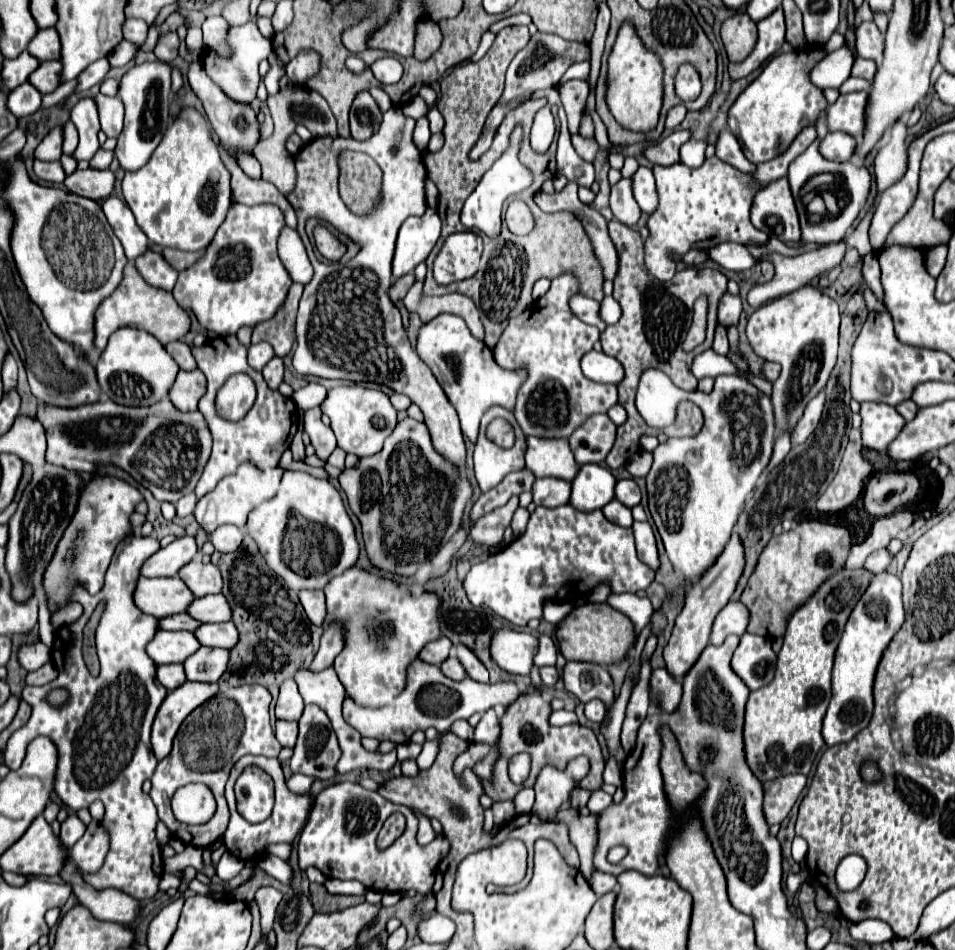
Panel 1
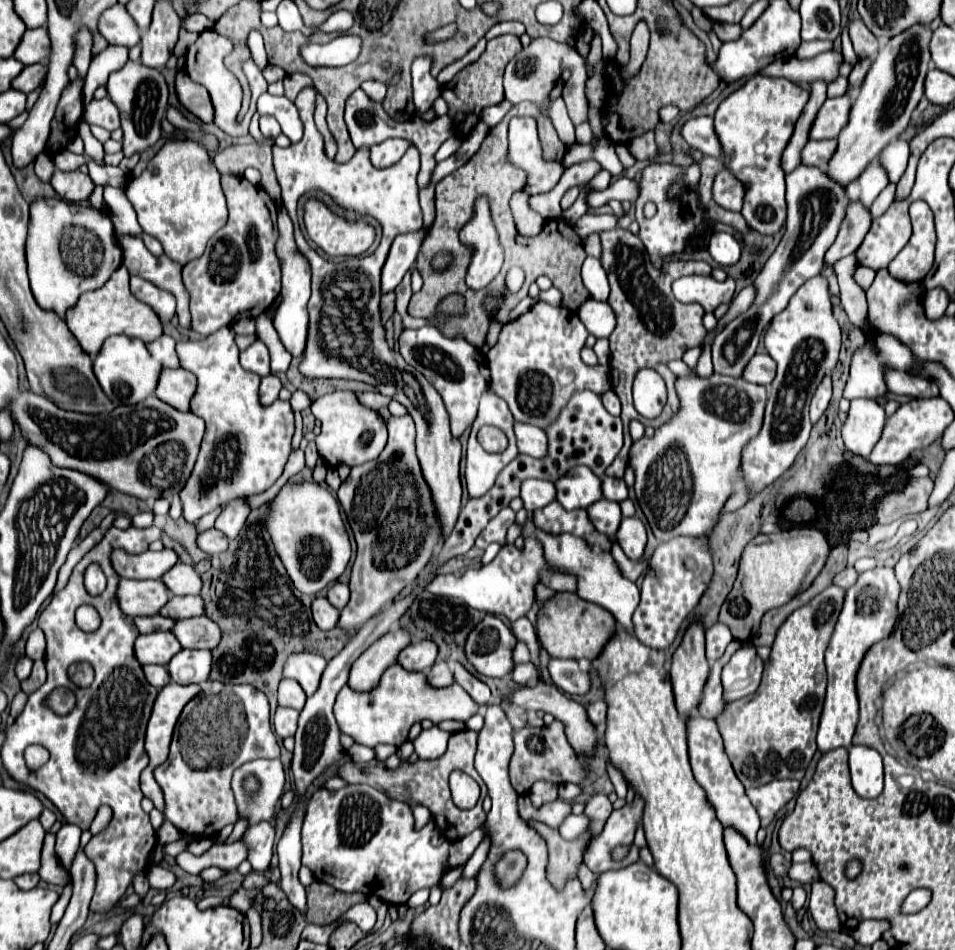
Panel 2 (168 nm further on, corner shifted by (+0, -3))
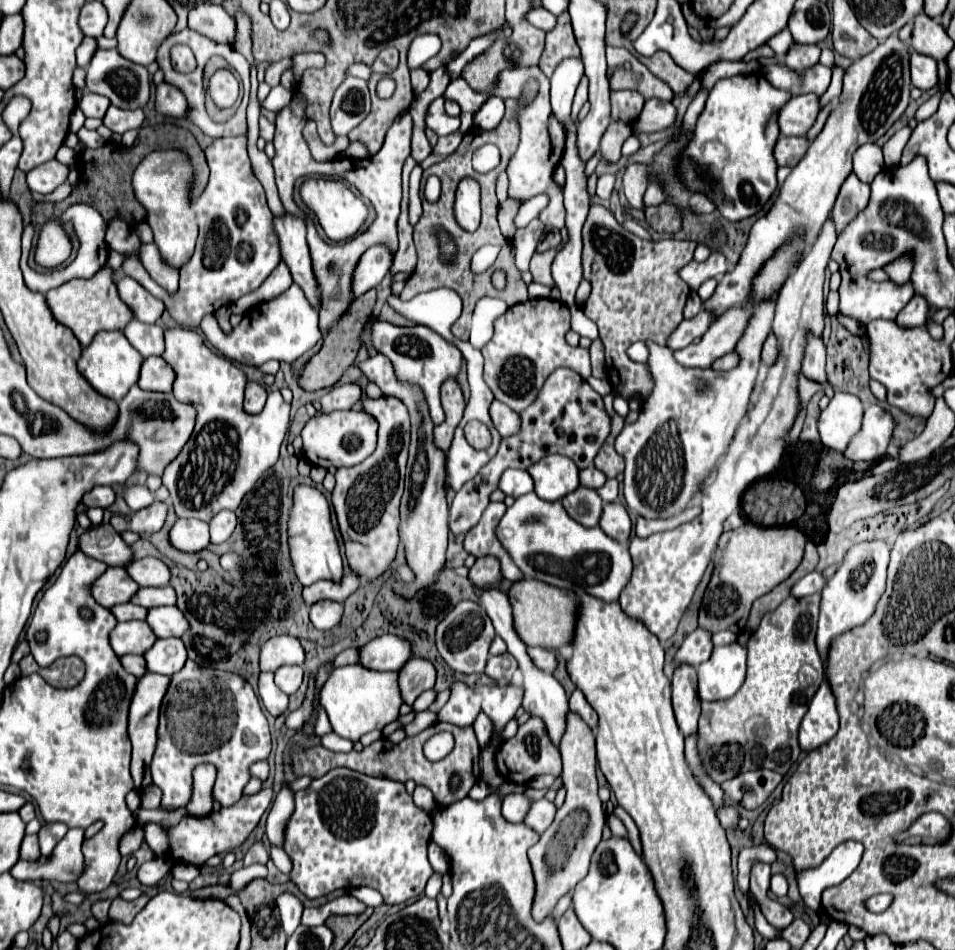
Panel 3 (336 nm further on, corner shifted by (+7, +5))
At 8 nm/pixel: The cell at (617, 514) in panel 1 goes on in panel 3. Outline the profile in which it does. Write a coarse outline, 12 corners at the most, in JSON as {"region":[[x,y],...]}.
{"region":[[578,487],[562,499],[572,519],[596,527],[602,499],[594,489]]}

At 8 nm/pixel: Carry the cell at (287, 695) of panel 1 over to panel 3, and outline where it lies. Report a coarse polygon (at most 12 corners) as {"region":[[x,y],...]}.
{"region":[[284,665],[274,673],[286,695],[298,691],[302,665]]}

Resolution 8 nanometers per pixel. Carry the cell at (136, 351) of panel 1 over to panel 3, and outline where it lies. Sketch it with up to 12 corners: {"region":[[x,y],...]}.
{"region":[[100,331],[78,371],[120,401],[140,375],[142,355],[122,331]]}

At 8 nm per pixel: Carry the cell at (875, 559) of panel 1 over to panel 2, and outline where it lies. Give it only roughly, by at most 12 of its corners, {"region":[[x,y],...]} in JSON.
{"region":[[855,567],[843,569],[835,577],[835,585],[849,589],[859,573]]}

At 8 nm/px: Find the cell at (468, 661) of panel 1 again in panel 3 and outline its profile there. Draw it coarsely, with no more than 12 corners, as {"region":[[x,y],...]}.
{"region":[[454,683],[438,721],[472,727],[480,695]]}

